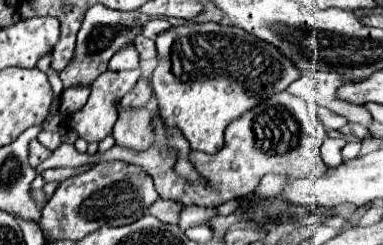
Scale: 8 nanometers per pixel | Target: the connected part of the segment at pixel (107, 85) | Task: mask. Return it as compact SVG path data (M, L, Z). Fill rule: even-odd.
M133 69L133 71L105 71L105 73L101 73L91 84L91 92L85 107L79 109L71 117L67 117L65 123L72 127L79 137L85 139L87 143L99 143L109 133L112 133L113 125L115 125L115 121L119 117L119 111L115 107L117 101L137 85L139 77L141 77L139 69Z

